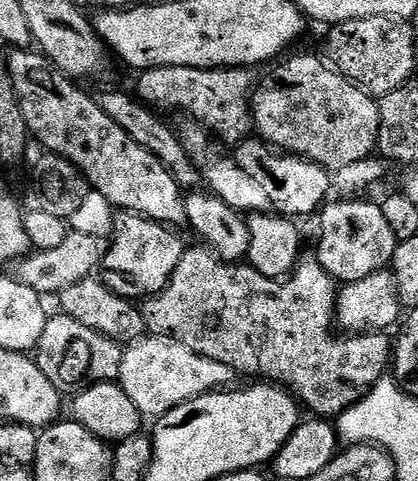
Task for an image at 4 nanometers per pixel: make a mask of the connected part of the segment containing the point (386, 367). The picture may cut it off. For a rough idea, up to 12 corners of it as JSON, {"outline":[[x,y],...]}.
{"outline":[[204,247],[128,301],[144,335],[342,416],[388,335],[333,336],[339,288],[298,259],[274,296]]}

